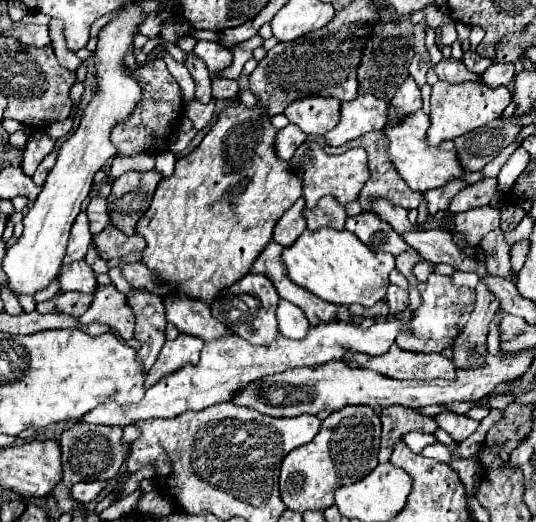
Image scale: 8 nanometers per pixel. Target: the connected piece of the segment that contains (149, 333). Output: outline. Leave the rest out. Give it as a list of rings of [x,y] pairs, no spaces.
[[[132,290],[128,296],[128,304],[136,314],[136,330],[134,338],[142,342],[138,356],[142,360],[144,370],[150,370],[154,364],[162,344],[166,342],[166,318],[164,318],[164,300],[160,296],[150,296],[148,292]]]

